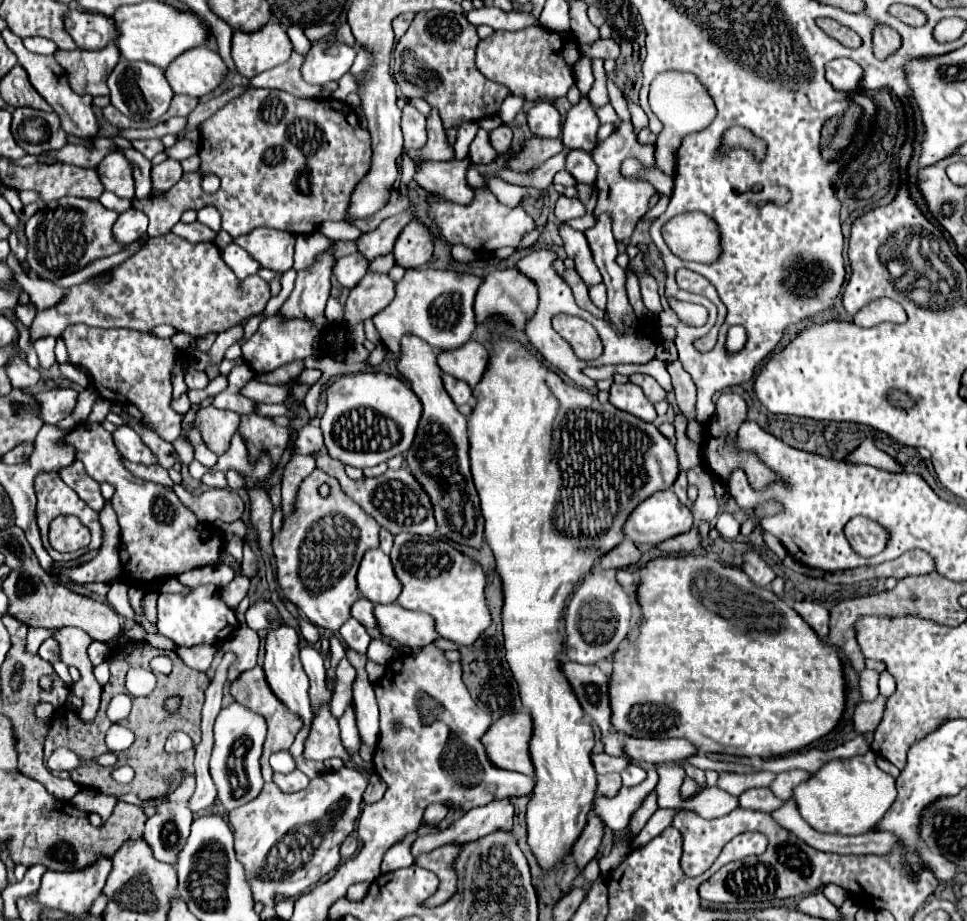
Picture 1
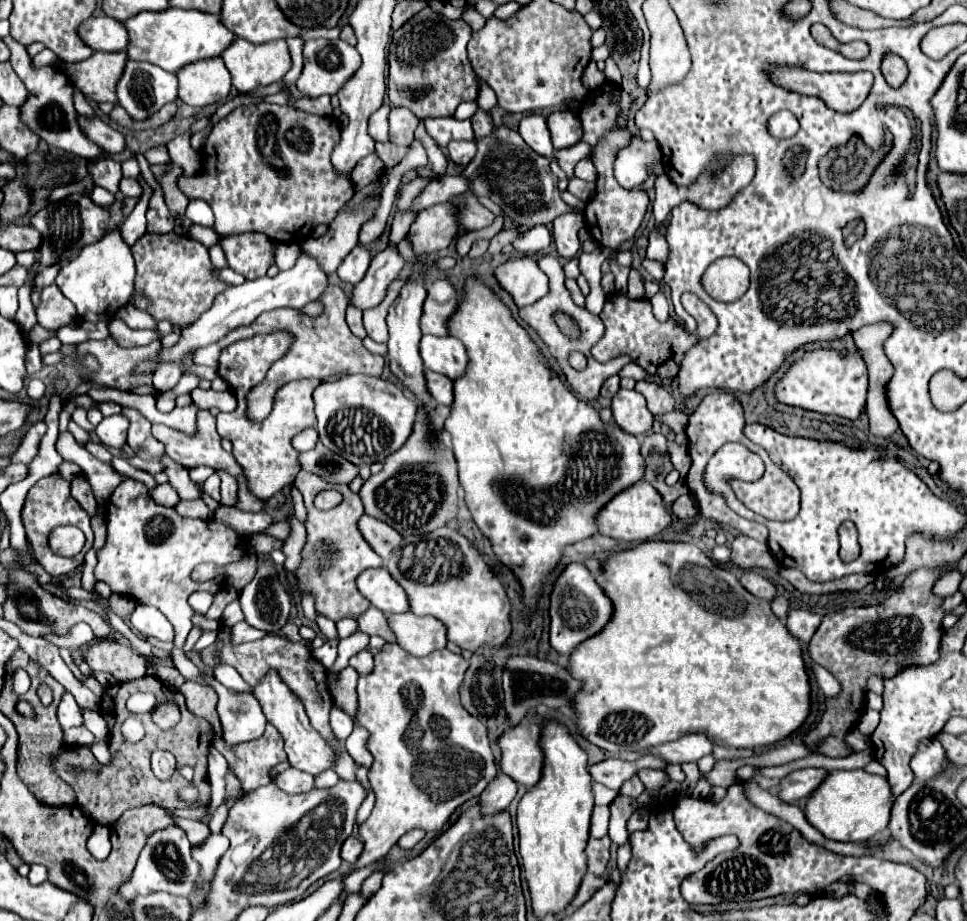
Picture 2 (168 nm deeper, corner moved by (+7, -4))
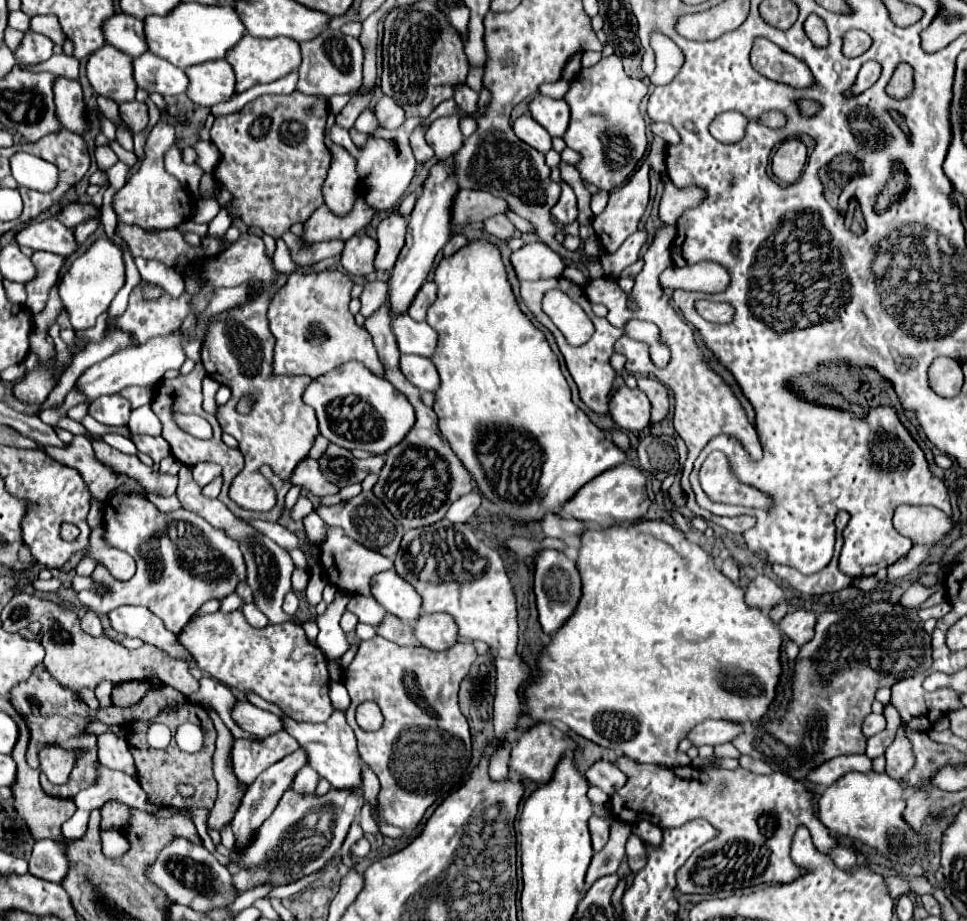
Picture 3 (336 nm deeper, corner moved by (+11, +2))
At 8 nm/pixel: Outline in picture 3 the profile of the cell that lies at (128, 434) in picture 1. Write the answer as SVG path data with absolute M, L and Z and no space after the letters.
M101 396L89 404L89 414L107 426L125 426L129 422L131 404L121 396Z

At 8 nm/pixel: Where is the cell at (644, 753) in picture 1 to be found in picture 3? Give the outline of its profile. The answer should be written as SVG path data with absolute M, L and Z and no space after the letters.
M705 720L701 724L697 724L689 734L687 740L693 746L717 746L717 744L725 744L731 742L737 734L743 732L743 726L737 726L733 722L721 722L721 720Z

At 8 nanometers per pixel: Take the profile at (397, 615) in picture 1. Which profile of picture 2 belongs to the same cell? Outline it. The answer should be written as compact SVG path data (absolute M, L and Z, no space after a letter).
M413 612L389 614L391 630L397 636L397 644L413 656L427 656L433 650L443 650L447 644L445 626L433 616L415 616Z

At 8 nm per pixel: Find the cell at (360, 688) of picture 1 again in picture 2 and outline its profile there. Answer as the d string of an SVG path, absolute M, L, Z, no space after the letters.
M317 612L317 626L319 626L319 630L325 634L325 638L327 638L327 640L337 638L337 630L335 630L333 620L329 620L327 616L321 616L319 612Z

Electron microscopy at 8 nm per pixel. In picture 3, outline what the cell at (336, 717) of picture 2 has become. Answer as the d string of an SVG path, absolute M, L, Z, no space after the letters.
M337 682L337 684L331 684L331 692L329 692L329 698L331 698L331 704L335 710L341 710L345 712L349 708L349 694L343 686L343 682Z

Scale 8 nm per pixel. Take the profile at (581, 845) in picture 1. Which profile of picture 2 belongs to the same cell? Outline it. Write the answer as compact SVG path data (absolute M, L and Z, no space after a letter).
M595 806L593 818L591 818L591 836L601 838L607 834L609 826L609 806Z

